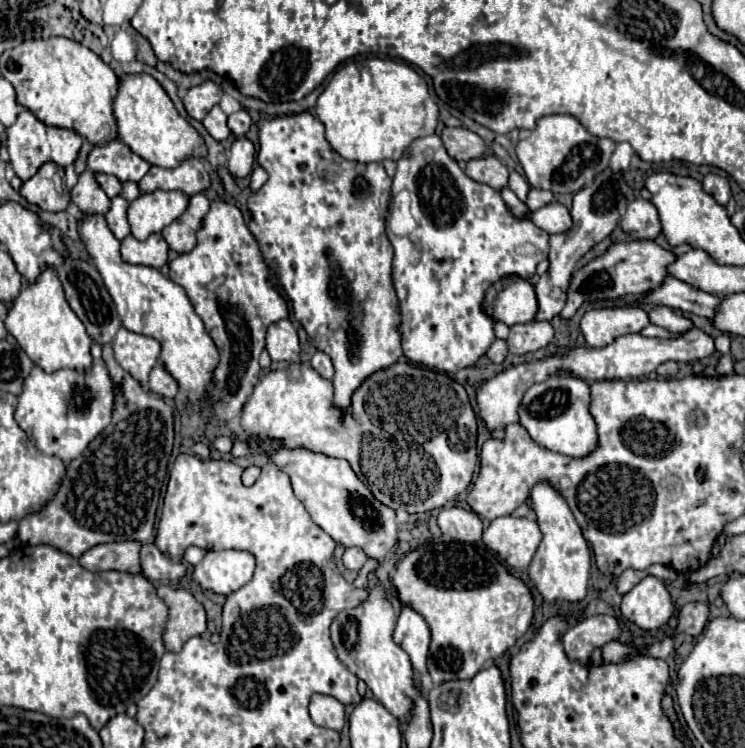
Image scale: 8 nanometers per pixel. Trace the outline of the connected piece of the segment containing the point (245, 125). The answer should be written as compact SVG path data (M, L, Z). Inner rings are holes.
M238 110L228 116L228 128L232 130L232 134L236 138L244 138L244 134L250 130L250 126L252 126L252 120L246 110Z

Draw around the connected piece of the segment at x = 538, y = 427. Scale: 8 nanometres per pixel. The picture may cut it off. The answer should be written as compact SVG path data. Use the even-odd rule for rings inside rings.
M552 376L550 382L540 382L526 390L518 410L520 424L528 430L530 438L538 446L550 452L558 452L566 456L586 456L596 448L598 442L596 424L588 412L588 404L590 404L590 386L586 380L576 376ZM554 410L560 412L556 414Z

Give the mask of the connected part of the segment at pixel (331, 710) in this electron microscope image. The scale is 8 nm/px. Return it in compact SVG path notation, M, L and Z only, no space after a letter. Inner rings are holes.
M314 694L312 700L310 700L310 716L312 716L312 722L316 726L330 728L330 730L336 730L336 732L340 732L346 724L344 706L332 696Z

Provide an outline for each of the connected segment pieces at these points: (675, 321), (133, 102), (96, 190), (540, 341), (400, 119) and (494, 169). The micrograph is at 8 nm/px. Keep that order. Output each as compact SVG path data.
M656 306L650 310L650 320L652 324L656 326L662 326L670 332L686 332L688 328L692 328L692 322L680 314L676 314L674 310L670 308L664 308L664 306Z
M142 72L120 76L112 108L118 128L118 140L154 166L174 168L188 156L202 158L206 154L206 146L200 134L176 112L164 88L150 74Z
M92 170L80 174L78 184L72 188L72 202L84 214L106 214L110 206L110 198L104 194L104 190L100 190L100 184L96 182L96 174Z
M550 322L514 324L508 336L508 350L512 354L528 354L546 348L554 340L554 328Z
M382 58L354 60L336 70L316 102L316 114L326 126L326 140L330 142L330 146L342 158L360 164L384 162L384 160L398 162L404 156L404 150L408 150L408 146L416 138L434 134L440 120L440 110L436 102L430 98L428 84L424 82L424 78L406 64Z
M496 156L470 160L466 166L466 174L472 180L476 180L480 184L488 184L498 192L508 186L508 168L504 164L500 164L500 160Z

